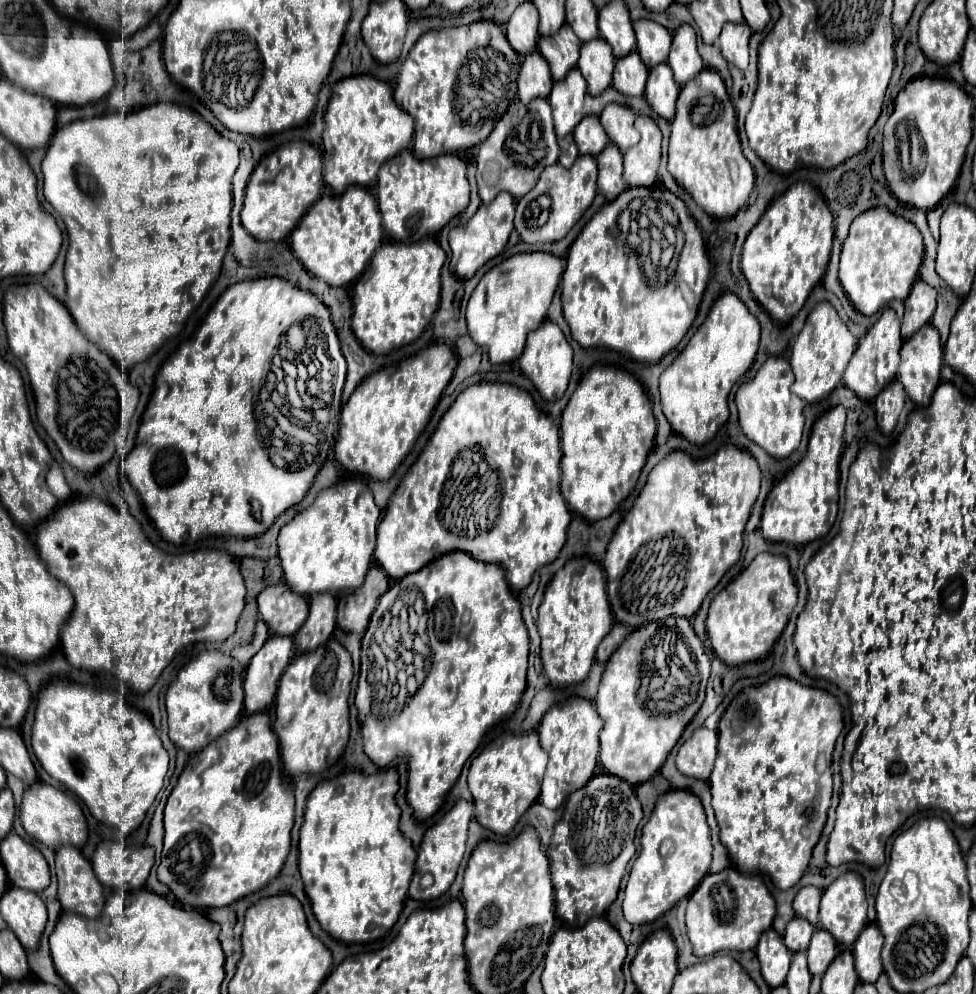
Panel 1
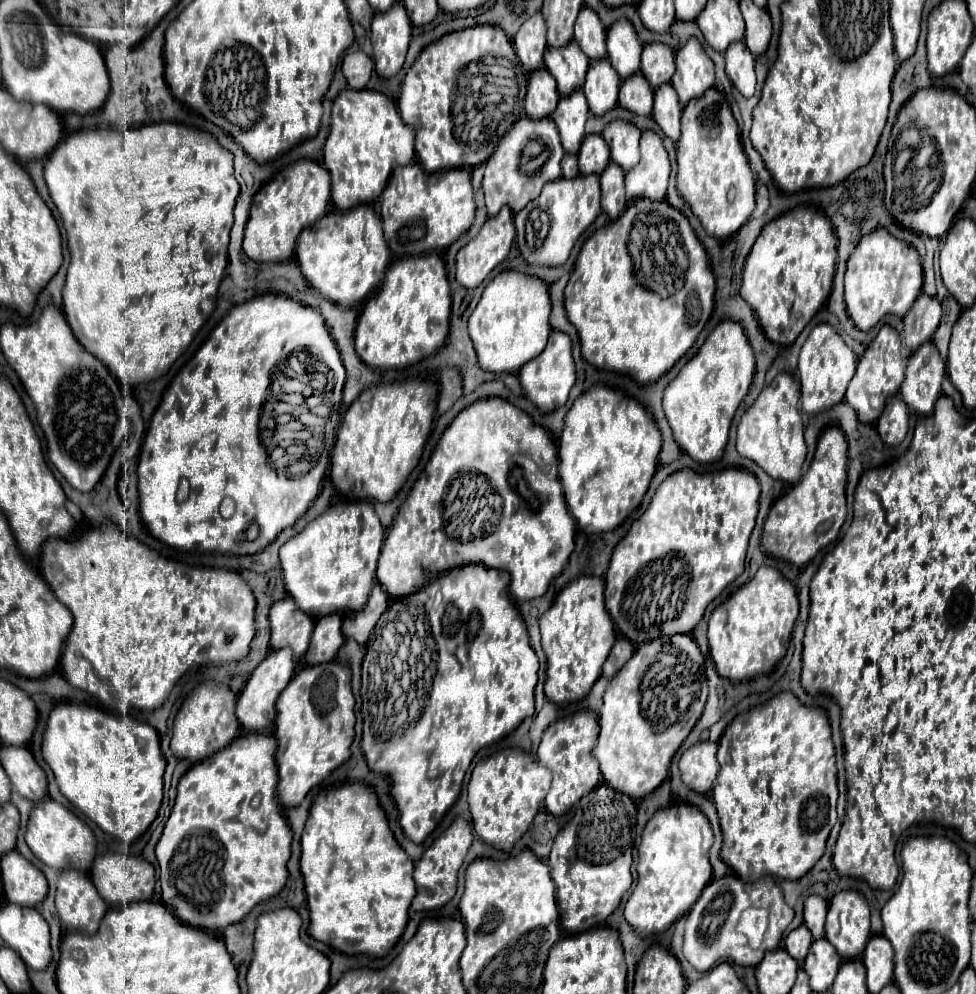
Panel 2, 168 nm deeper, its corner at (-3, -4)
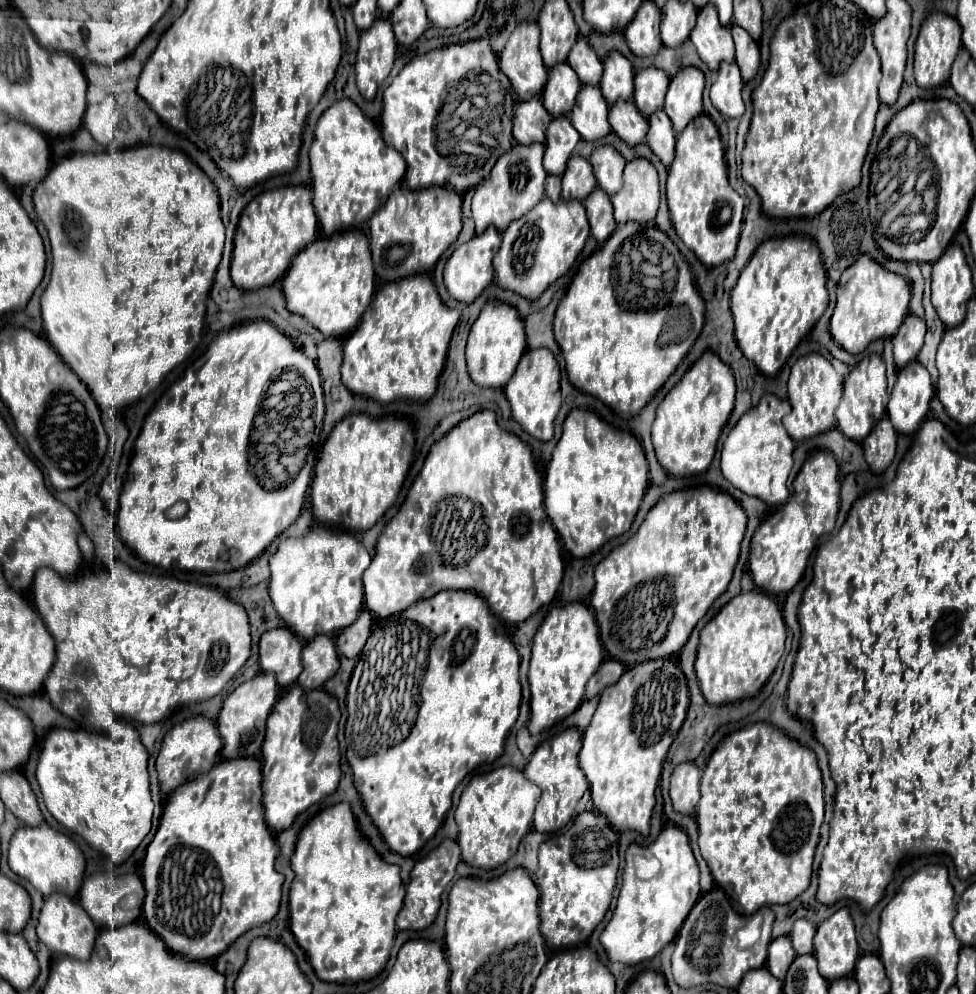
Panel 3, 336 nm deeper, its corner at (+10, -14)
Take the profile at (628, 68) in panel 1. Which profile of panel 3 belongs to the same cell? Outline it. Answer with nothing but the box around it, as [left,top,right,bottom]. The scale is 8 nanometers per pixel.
[610,102,648,146]

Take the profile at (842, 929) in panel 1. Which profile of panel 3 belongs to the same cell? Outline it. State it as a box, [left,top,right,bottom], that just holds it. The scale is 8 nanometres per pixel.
[814,908,858,978]

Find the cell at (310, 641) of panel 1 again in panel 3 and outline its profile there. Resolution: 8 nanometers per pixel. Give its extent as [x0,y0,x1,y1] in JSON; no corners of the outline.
[298,636,340,690]

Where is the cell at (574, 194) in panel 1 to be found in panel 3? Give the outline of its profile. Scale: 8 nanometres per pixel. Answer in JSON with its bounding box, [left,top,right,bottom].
[492,198,590,302]

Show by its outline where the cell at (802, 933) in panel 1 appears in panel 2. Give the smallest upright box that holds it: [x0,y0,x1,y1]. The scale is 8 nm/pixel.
[785,924,813,964]

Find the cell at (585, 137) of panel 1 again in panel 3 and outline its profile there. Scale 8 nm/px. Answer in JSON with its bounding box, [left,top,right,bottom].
[562,156,596,202]

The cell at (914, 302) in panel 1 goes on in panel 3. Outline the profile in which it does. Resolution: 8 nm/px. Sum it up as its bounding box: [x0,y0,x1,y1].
[892,314,926,368]

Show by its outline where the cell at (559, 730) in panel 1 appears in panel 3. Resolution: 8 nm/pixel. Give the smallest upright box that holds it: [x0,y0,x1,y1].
[524,728,588,834]

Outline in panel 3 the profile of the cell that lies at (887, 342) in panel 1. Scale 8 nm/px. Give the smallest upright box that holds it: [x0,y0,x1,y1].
[836,354,888,442]

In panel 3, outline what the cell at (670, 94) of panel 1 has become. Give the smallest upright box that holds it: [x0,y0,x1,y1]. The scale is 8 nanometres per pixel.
[646,110,676,168]

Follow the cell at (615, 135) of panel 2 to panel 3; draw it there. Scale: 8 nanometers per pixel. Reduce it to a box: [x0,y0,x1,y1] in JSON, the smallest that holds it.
[590,146,626,196]

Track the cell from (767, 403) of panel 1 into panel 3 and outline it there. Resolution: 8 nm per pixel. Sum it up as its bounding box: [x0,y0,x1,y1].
[722,394,796,506]

